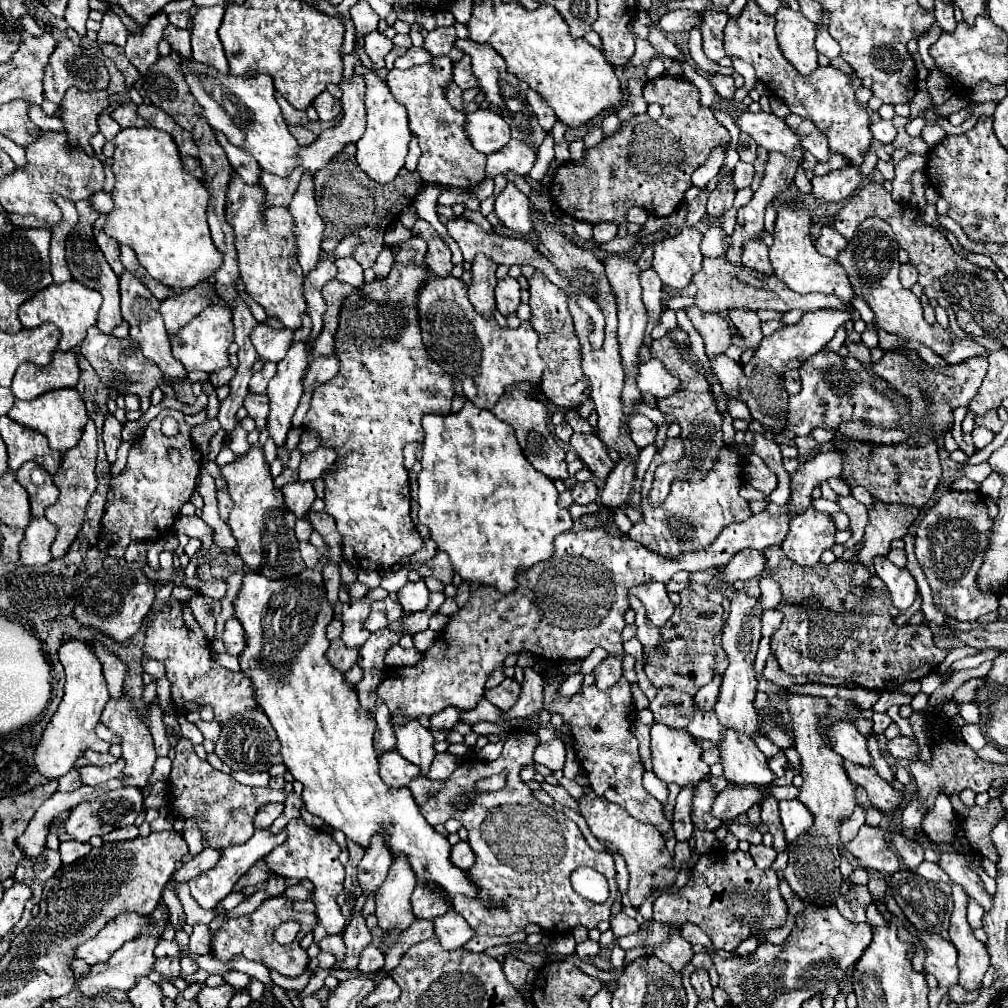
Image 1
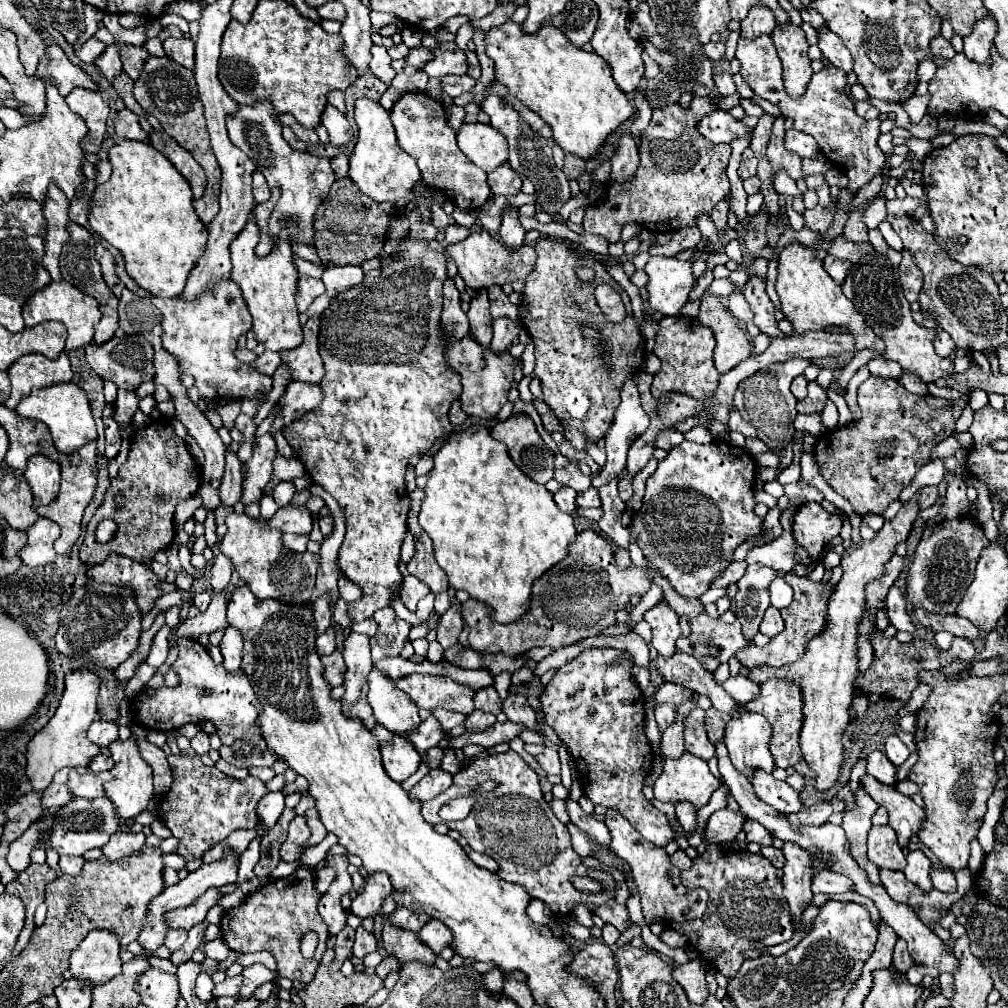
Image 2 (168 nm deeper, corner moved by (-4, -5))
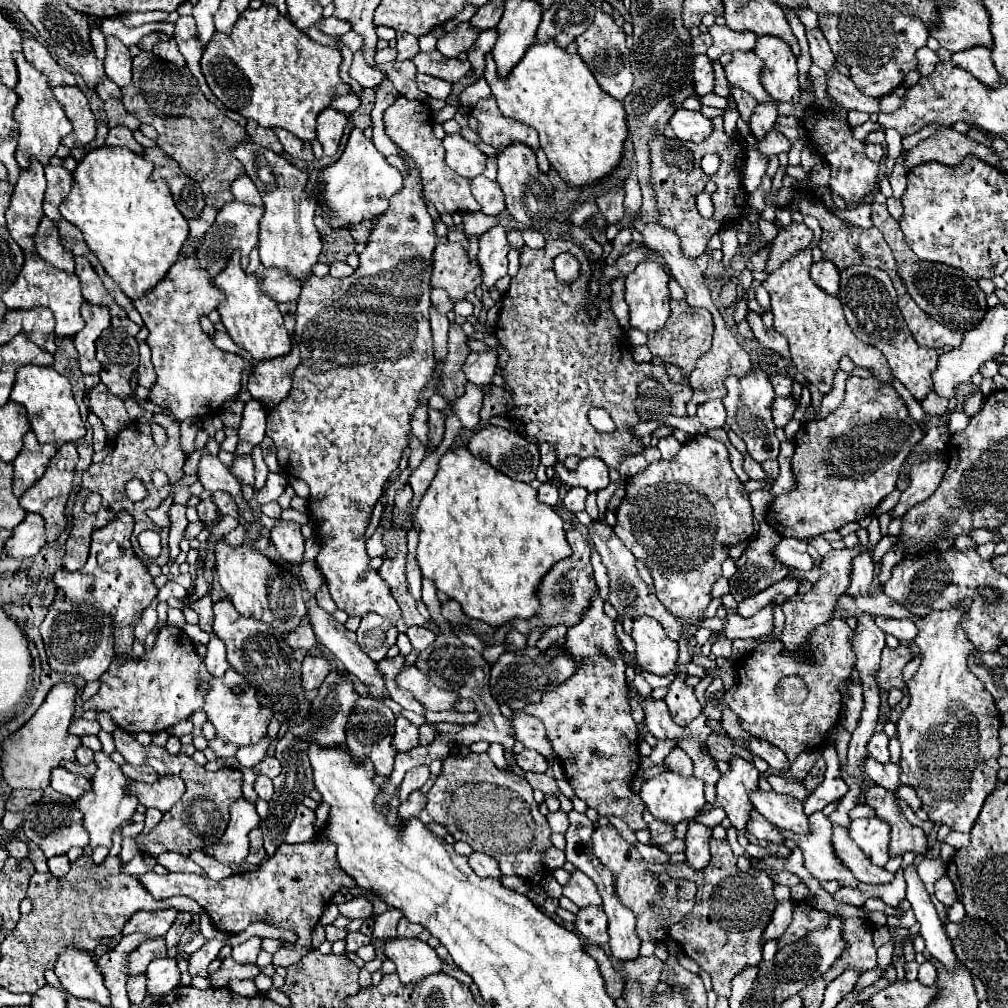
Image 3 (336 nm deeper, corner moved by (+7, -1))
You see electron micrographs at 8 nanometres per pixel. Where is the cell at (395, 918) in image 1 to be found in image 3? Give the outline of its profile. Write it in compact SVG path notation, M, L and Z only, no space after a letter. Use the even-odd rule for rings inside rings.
M396 937L386 941L386 957L396 963L396 973L404 985L442 971L442 959L428 943L418 939Z

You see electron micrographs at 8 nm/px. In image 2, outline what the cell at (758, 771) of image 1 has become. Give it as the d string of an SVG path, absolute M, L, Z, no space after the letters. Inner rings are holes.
M763 769L753 771L753 789L759 799L769 803L773 809L777 809L783 815L797 813L803 805L799 799L799 793L789 787L785 781L775 779L771 773L765 773Z

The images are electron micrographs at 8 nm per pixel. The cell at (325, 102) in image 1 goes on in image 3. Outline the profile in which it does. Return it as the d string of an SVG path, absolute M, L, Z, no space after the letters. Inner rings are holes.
M328 107L324 113L318 115L318 141L324 147L324 155L334 155L338 143L342 139L346 127L346 115Z

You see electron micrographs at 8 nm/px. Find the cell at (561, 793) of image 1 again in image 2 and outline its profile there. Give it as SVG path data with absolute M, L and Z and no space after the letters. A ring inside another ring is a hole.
M567 799L567 813L569 813L571 821L577 827L581 827L591 839L595 839L597 843L609 847L609 831L607 831L607 827L605 827L603 821L595 821L593 817L585 815L583 809L579 807L579 803L573 801L573 799Z

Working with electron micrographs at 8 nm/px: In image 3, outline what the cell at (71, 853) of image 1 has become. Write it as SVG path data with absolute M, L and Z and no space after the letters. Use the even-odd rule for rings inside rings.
M60 855L60 857L52 857L52 859L48 859L48 867L50 867L50 873L54 875L54 877L64 877L66 873L68 873L68 869L70 869L70 861L68 861L68 857L66 855Z

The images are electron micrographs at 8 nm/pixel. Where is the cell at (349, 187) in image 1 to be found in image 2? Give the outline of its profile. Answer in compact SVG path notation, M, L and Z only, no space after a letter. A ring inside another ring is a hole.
M337 179L333 183L333 189L329 191L329 197L325 197L315 213L315 245L319 251L319 257L323 263L333 263L333 265L363 265L365 261L379 257L383 243L387 239L387 229L391 225L391 221L399 215L399 211L395 209L395 205L391 203L377 203L369 197L365 197L359 187L349 179Z

